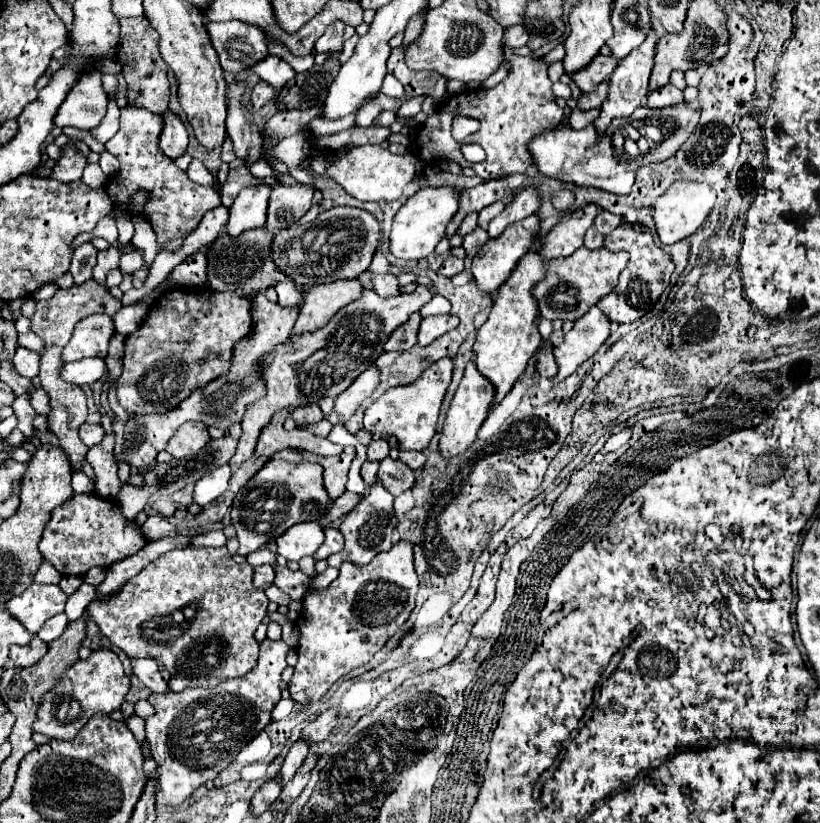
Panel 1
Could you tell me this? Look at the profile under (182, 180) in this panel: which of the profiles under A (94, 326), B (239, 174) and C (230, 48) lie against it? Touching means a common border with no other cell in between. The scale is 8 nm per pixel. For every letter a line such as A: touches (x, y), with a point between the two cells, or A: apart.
A: apart
B: touches (220, 195)
C: apart

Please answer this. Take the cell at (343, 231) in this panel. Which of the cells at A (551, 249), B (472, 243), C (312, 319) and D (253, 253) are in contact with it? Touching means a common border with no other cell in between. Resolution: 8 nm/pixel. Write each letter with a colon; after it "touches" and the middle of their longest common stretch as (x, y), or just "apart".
A: apart
B: apart
C: touches (332, 282)
D: touches (273, 257)

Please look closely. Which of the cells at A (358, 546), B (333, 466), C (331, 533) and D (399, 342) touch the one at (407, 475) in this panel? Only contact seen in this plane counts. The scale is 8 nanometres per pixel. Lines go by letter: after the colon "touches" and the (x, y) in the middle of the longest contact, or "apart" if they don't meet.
A: touches (386, 489)
B: apart
C: apart
D: apart

